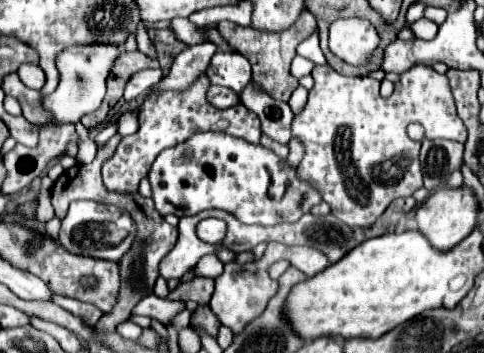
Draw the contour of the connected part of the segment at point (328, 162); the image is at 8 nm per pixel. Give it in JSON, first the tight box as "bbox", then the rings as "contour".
{"bbox":[291,65,467,227],"contour":[[[329,65],[315,67],[311,75],[315,85],[309,91],[309,101],[305,109],[295,115],[291,125],[293,137],[301,139],[305,145],[305,157],[299,163],[299,175],[303,175],[323,193],[323,201],[331,205],[331,213],[347,225],[371,227],[393,199],[411,197],[419,187],[423,187],[419,159],[421,143],[409,139],[409,123],[421,123],[425,127],[427,139],[443,137],[459,143],[465,143],[467,139],[467,129],[457,115],[447,75],[439,75],[433,71],[433,67],[415,65],[401,73],[393,95],[387,99],[379,95],[379,81],[371,77],[345,77]]]}

